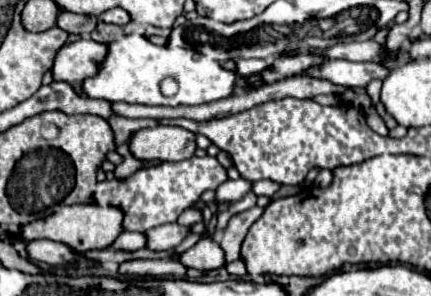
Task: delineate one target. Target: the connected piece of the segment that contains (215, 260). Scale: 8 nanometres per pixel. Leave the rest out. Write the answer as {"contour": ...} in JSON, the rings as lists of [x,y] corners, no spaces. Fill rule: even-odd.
{"contour":[[[211,238],[199,240],[193,248],[181,254],[179,262],[183,262],[189,268],[199,268],[199,270],[217,270],[217,268],[225,268],[227,264],[223,248]]]}

